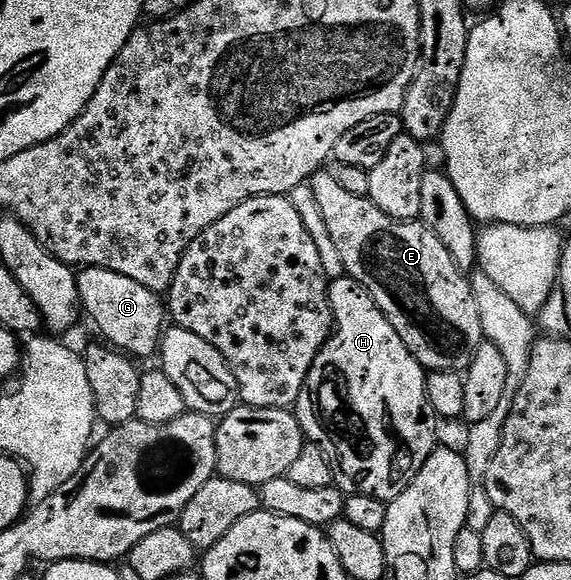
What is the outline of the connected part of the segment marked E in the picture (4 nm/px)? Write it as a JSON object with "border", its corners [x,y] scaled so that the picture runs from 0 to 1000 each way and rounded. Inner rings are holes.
{"border":[[[567,290],[553,297],[541,317],[548,324],[548,338],[555,345],[555,359],[562,359],[562,374],[569,379],[569,393],[576,393],[576,407],[583,407],[583,421],[590,421],[590,434],[597,434],[602,467],[613,478],[625,481],[646,502],[660,524],[660,531],[667,531],[667,538],[678,547],[681,559],[688,559],[695,579],[702,579],[702,586],[716,600],[716,607],[723,607],[723,614],[741,631],[743,640],[814,641],[821,634],[827,614],[849,586],[846,567],[842,566],[842,538],[835,538],[835,517],[825,502],[820,474],[804,464],[804,457],[793,448],[793,441],[786,441],[779,421],[772,421],[769,409],[755,398],[751,390],[741,388],[739,381],[690,383],[687,376],[674,372],[674,366],[667,366],[667,359],[660,359],[660,352],[653,352],[648,341],[618,338],[606,324],[597,324],[597,317],[587,309],[585,298],[578,291]]]}

